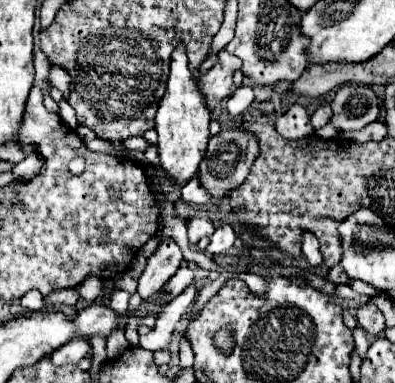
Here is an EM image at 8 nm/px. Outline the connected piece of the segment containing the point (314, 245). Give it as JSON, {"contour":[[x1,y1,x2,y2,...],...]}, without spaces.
{"contour":[[304,231,304,235,302,235,302,251,304,251,304,257,308,259,310,265,322,265,322,255,320,255,318,247,320,247,318,239,310,231]]}

